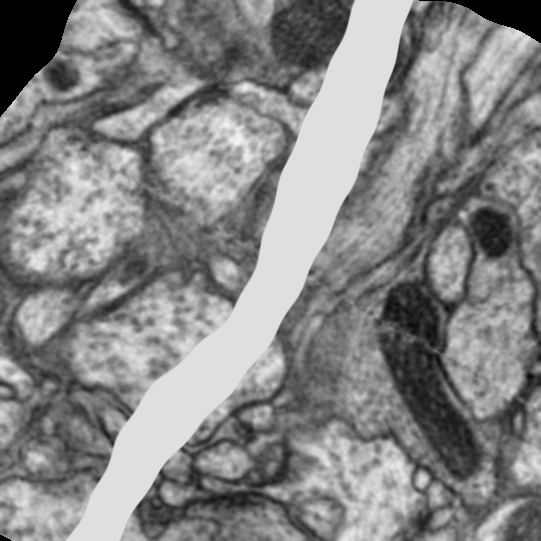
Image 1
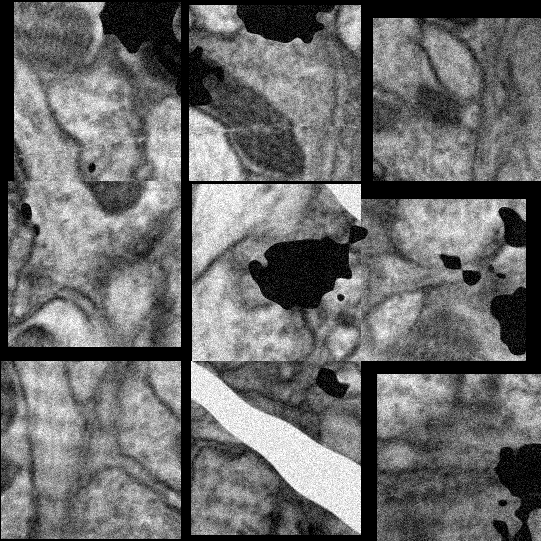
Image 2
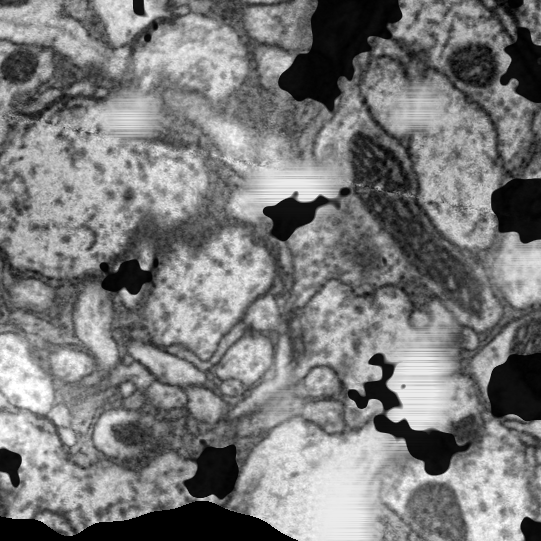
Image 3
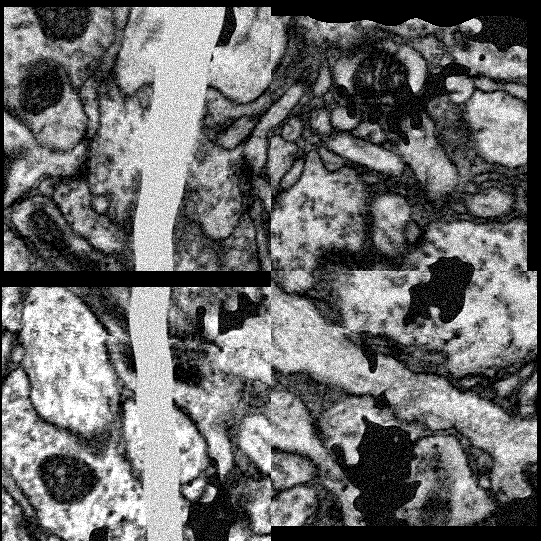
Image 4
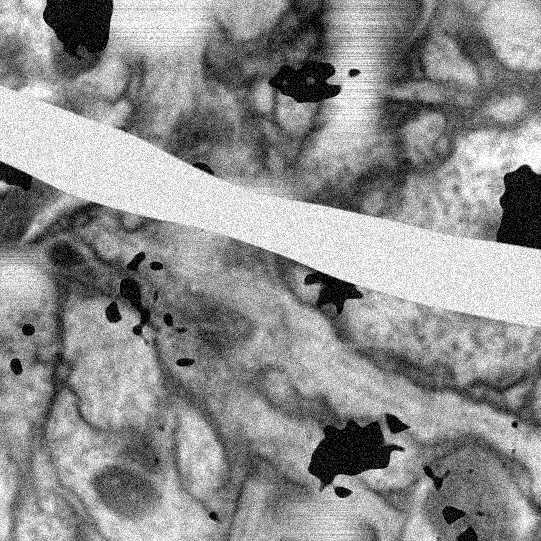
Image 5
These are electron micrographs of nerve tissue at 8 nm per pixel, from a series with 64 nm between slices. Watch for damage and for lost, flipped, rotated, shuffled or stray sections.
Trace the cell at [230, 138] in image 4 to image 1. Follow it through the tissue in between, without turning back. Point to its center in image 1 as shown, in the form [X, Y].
[322, 515]

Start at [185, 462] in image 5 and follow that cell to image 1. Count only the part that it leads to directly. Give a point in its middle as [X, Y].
[450, 256]

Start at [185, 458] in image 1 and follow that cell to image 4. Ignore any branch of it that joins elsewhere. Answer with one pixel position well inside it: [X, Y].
[366, 154]

